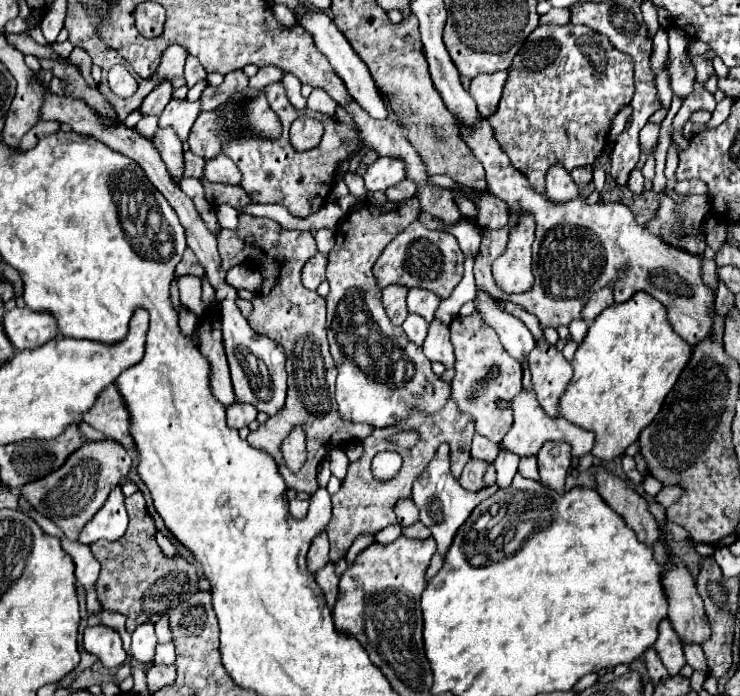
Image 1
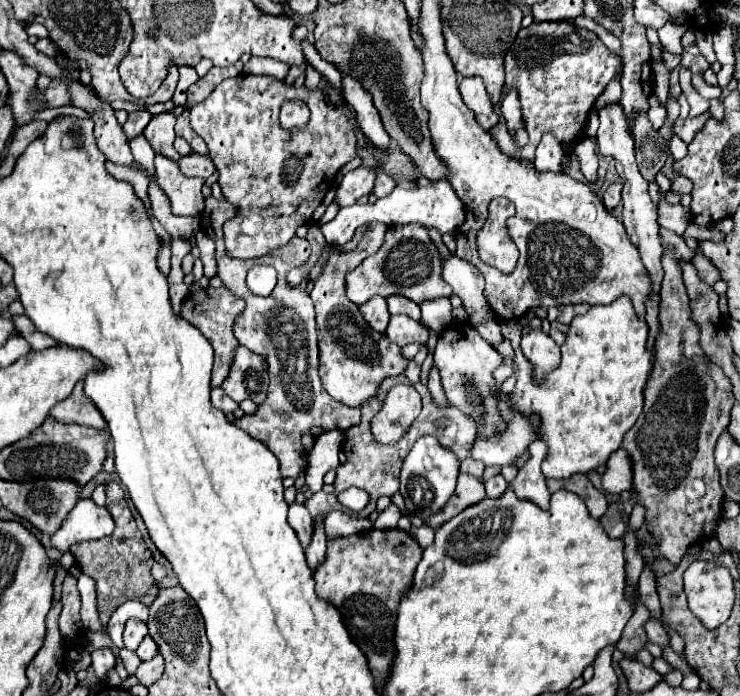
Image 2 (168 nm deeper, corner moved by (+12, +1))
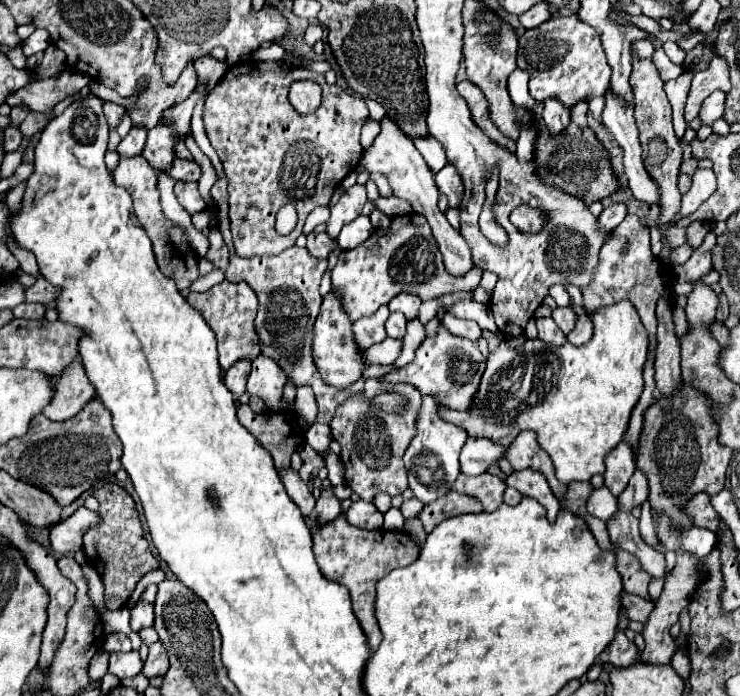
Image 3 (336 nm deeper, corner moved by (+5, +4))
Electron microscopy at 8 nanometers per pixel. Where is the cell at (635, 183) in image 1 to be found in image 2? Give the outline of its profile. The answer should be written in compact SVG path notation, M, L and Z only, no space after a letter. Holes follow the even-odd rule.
M610 183L608 189L602 195L602 201L608 209L614 209L620 203L620 193L622 193L622 183Z

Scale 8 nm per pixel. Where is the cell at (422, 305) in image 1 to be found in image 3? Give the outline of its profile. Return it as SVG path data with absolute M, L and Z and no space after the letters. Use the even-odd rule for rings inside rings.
M397 294L391 302L389 302L389 310L391 312L403 312L407 316L407 320L413 320L417 316L417 310L421 306L419 296L415 294Z

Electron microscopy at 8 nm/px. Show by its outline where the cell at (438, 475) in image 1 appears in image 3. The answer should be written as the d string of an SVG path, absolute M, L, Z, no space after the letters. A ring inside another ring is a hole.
M424 396L421 408L415 418L415 436L403 456L407 474L409 474L409 488L415 492L423 504L445 496L451 490L453 480L459 476L459 452L465 446L467 432L439 416L439 404L435 404L432 396Z

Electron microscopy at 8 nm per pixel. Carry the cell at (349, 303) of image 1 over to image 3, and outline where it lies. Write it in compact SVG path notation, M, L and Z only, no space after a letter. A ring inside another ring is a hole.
M327 294L321 304L321 312L315 320L315 338L313 338L313 362L321 374L321 378L335 388L347 388L355 380L361 378L361 370L365 368L361 360L361 350L355 348L353 342L353 330L351 322L347 320L347 314L343 312L343 306L339 304L339 298L335 294Z

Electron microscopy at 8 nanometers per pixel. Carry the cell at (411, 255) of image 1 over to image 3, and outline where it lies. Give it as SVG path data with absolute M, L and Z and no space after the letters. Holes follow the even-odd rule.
M421 214L395 216L385 230L373 230L373 234L355 250L341 250L337 266L331 272L331 292L335 292L343 304L351 322L373 316L381 304L387 304L395 294L411 292L423 302L441 294L459 290L475 290L481 280L481 270L473 266L465 276L451 276L443 266L443 256L431 234L431 226ZM387 290L391 298L387 298Z

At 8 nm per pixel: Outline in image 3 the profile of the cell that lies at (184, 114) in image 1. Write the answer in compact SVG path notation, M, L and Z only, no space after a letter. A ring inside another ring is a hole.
M157 124L147 132L145 142L145 160L159 172L169 172L173 164L173 146L175 140L171 136L171 128L163 128L163 124Z

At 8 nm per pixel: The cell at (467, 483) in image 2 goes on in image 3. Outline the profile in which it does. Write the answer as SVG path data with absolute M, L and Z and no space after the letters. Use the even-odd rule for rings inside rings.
M449 492L445 496L441 496L439 500L427 504L421 510L419 520L425 528L425 532L433 532L433 528L447 518L469 514L469 512L481 512L481 510L483 510L483 506L479 504L479 500L475 500L471 496L457 494L457 492Z

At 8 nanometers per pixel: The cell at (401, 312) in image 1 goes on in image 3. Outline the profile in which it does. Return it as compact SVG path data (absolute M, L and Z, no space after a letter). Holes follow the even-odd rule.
M383 306L375 312L375 316L357 320L353 324L353 334L355 334L355 344L359 350L367 350L373 344L379 344L387 338L385 334L385 320L389 318L389 308Z

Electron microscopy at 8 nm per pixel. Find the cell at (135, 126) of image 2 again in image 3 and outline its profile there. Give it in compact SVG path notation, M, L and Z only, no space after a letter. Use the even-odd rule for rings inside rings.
M131 128L131 132L127 134L127 138L123 138L121 144L117 146L119 156L121 156L121 158L133 158L133 156L139 156L139 154L143 152L145 136L147 136L147 132L143 132L141 128Z

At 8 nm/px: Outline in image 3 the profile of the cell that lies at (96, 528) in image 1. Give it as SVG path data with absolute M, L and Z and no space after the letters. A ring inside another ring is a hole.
M81 506L69 518L61 520L59 524L55 524L51 528L51 534L49 534L51 548L55 552L59 552L59 554L73 554L73 552L77 552L81 548L83 534L87 532L87 528L91 528L95 524L99 524L97 512L91 512L85 506Z

